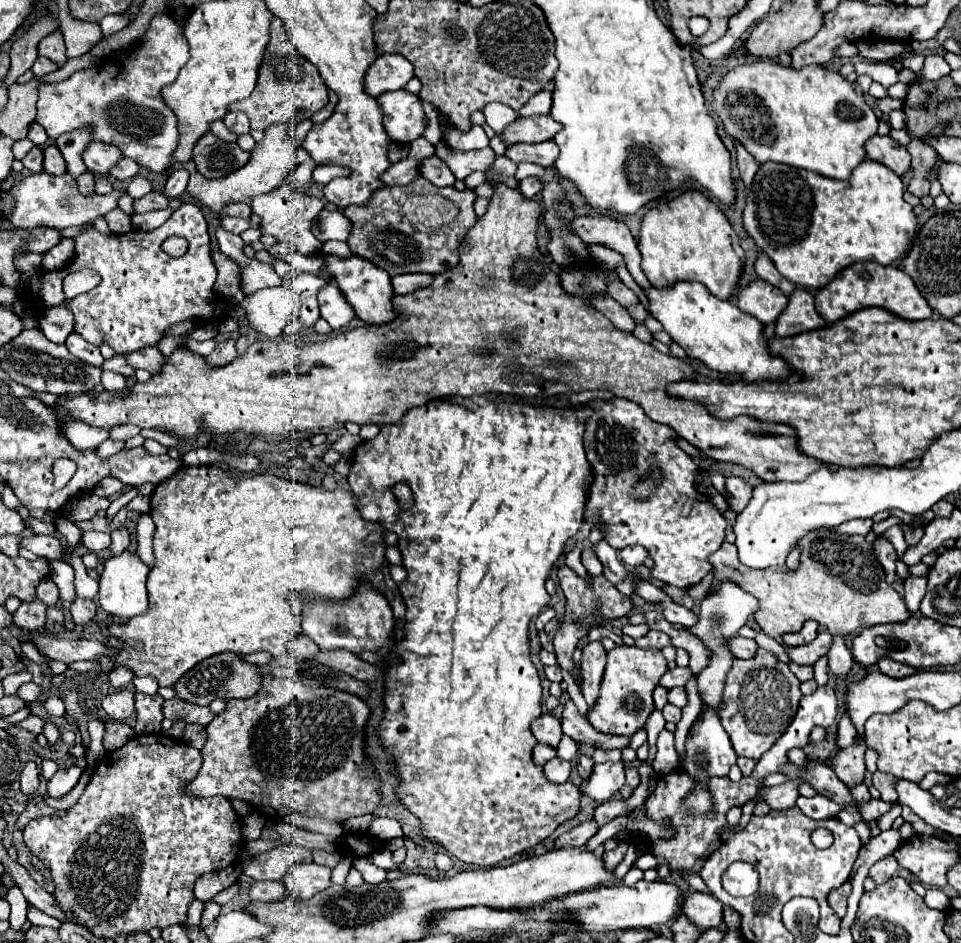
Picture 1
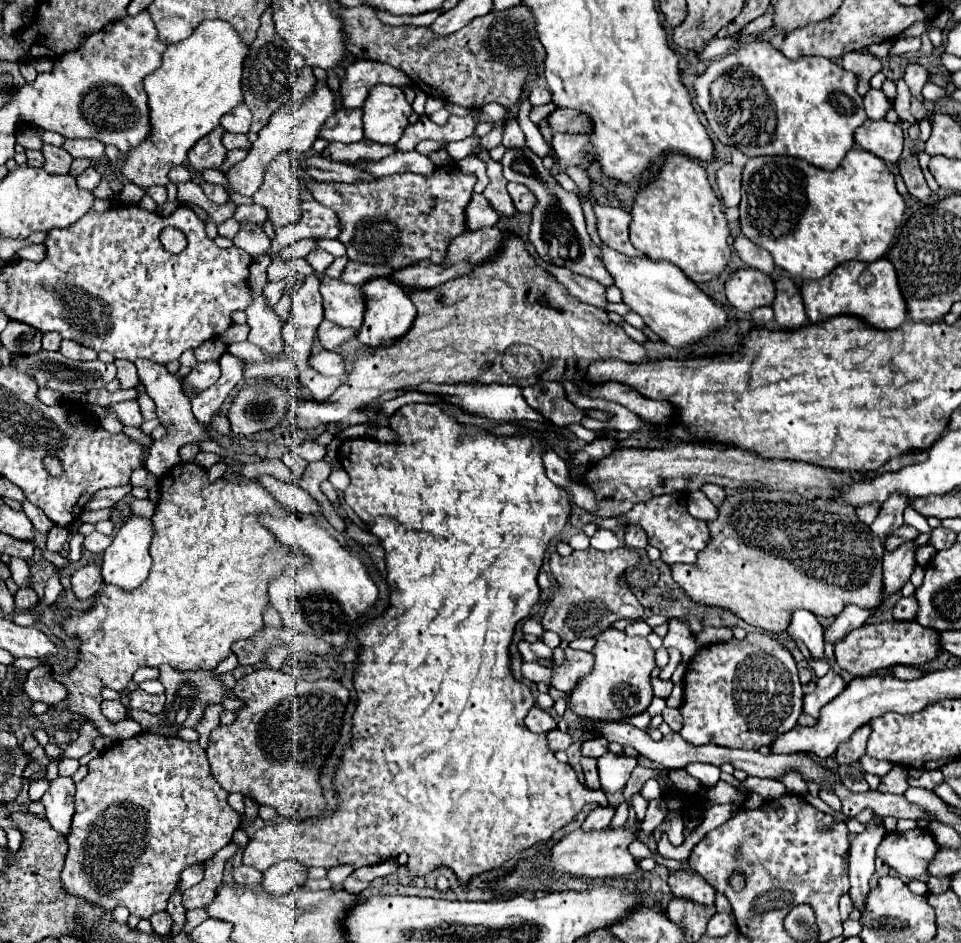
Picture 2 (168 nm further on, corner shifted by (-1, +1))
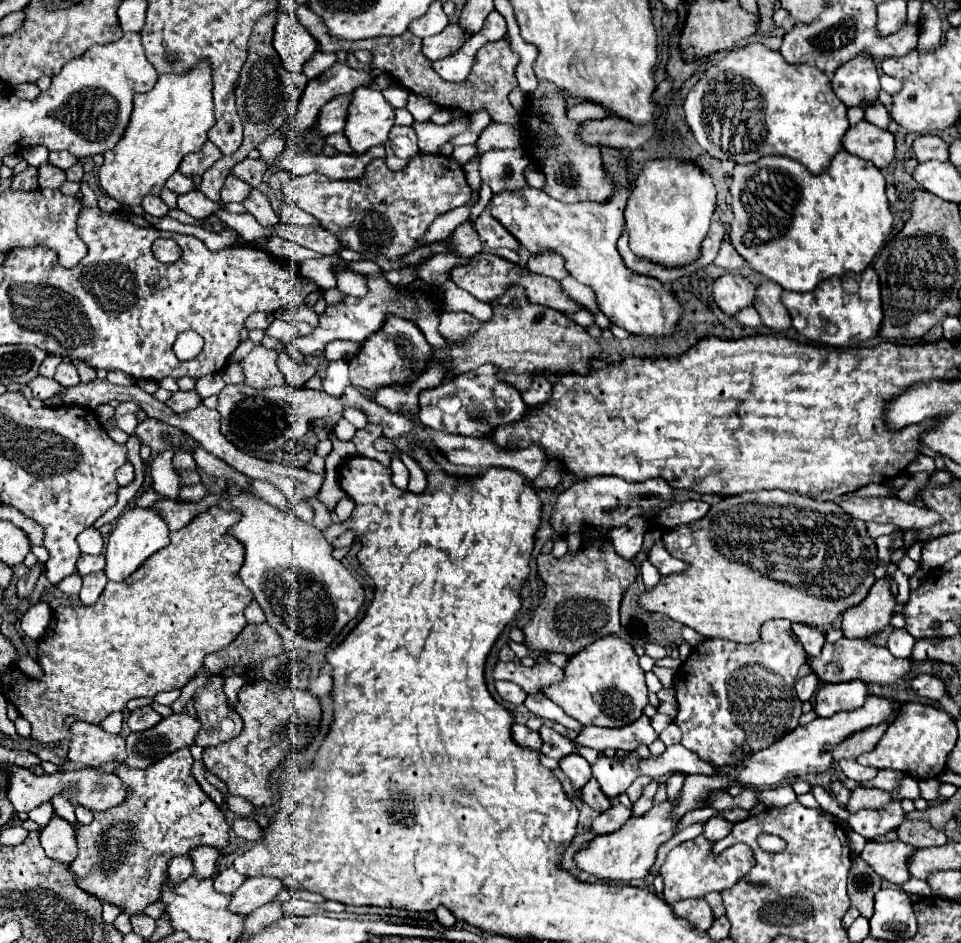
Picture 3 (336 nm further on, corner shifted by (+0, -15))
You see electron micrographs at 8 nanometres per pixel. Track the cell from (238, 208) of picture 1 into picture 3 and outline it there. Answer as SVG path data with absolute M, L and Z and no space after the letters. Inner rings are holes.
M193 190L183 196L177 196L177 208L189 216L201 220L201 218L207 218L211 212L215 212L219 206L215 202L211 202L207 196L203 196L199 190Z

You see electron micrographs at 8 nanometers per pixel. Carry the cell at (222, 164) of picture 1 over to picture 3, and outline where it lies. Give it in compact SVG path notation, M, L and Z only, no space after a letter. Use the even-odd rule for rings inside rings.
M207 140L199 152L193 152L193 154L189 154L189 156L183 158L183 162L179 164L179 172L185 174L185 176L203 174L205 168L209 168L221 156L223 154L219 152L219 148L215 148L215 144Z

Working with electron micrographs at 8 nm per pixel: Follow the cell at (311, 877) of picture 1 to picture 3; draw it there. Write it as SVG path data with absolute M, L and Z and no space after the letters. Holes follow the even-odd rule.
M247 878L237 892L233 892L229 902L229 912L239 912L241 916L251 914L259 906L273 902L275 896L283 890L281 880L277 878Z

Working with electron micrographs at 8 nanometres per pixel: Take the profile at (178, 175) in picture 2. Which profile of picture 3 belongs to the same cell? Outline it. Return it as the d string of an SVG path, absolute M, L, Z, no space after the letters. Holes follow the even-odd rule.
M175 172L173 176L169 176L169 180L167 180L165 186L167 186L171 192L175 192L175 194L187 194L187 192L195 190L195 182L193 182L191 178L183 176L181 172Z

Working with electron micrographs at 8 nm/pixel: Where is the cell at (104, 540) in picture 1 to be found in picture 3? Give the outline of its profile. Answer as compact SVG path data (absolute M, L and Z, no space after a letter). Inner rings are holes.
M81 554L79 560L77 560L77 574L79 576L87 576L87 574L99 572L103 568L105 568L105 556L103 554L97 554L97 556Z

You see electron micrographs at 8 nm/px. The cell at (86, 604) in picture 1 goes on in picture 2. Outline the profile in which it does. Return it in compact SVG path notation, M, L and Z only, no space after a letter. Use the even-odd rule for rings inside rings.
M88 564L84 568L78 568L72 574L72 590L78 600L88 600L94 598L96 592L102 586L102 576L100 576L100 566L98 564Z

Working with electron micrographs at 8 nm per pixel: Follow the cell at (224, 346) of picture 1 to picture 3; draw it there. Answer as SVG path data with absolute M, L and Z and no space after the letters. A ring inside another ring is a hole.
M191 390L191 392L175 392L165 404L173 410L173 412L177 412L177 414L183 414L183 412L189 412L189 410L193 410L193 408L197 408L197 404L199 404L201 400L199 400L199 396L197 396L197 392L195 390Z

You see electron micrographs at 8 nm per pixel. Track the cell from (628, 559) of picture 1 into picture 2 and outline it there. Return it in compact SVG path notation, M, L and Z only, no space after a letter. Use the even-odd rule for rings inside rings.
M628 526L626 528L626 546L634 550L644 550L648 546L646 532L642 532L642 528L638 526Z

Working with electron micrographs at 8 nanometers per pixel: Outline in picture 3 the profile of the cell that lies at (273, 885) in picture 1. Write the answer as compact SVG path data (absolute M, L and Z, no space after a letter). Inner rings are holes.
M233 866L221 870L215 878L215 890L223 892L223 894L233 894L241 884L243 884L245 876L241 876Z

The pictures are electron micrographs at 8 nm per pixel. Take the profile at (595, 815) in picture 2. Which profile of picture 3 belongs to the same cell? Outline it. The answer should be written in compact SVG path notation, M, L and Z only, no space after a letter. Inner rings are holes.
M615 800L613 806L611 806L607 812L603 812L603 814L599 814L599 816L595 818L593 830L595 830L597 834L609 834L609 832L619 830L629 818L631 818L631 808L625 808L621 802Z

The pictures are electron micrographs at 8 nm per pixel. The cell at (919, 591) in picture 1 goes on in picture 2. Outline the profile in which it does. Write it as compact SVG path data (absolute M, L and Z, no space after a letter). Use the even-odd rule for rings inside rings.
M914 594L900 598L894 606L894 618L896 620L914 620L916 612L918 612L918 600L914 600Z

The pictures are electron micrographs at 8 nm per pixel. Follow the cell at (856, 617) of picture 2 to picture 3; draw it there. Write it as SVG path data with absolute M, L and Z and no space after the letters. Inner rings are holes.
M887 578L877 580L869 596L843 614L841 628L847 638L867 638L867 634L887 628L895 608L895 594L889 588Z

